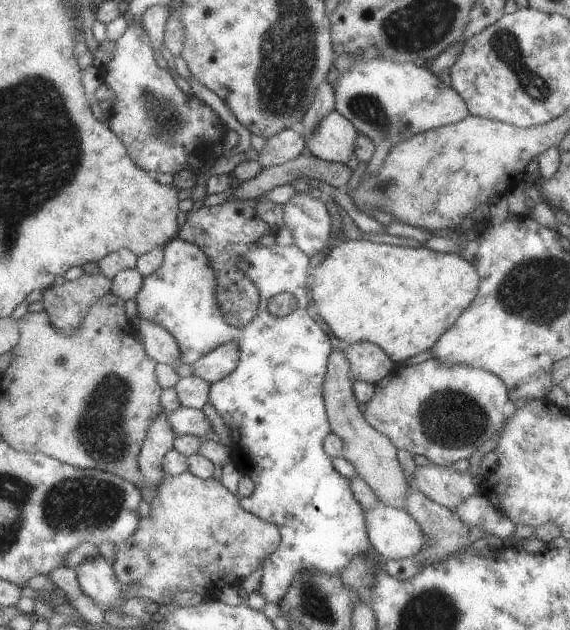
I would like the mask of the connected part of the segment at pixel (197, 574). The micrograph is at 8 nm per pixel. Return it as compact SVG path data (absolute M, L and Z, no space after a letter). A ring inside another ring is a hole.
M182 472L173 476L166 476L156 486L155 498L151 501L149 512L145 518L139 518L139 522L136 524L135 530L121 542L115 543L114 555L108 560L113 574L116 576L118 583L121 585L121 591L123 595L128 598L140 597L156 603L158 606L169 605L172 596L178 592L194 592L201 596L215 597L216 594L222 589L222 587L228 587L230 585L235 588L236 585L242 581L247 575L259 567L261 561L270 555L271 551L278 545L279 533L278 528L271 523L262 521L255 515L244 511L238 503L238 497L236 494L230 493L227 489L223 488L223 485L215 478L208 478L203 480L193 476L190 472Z

